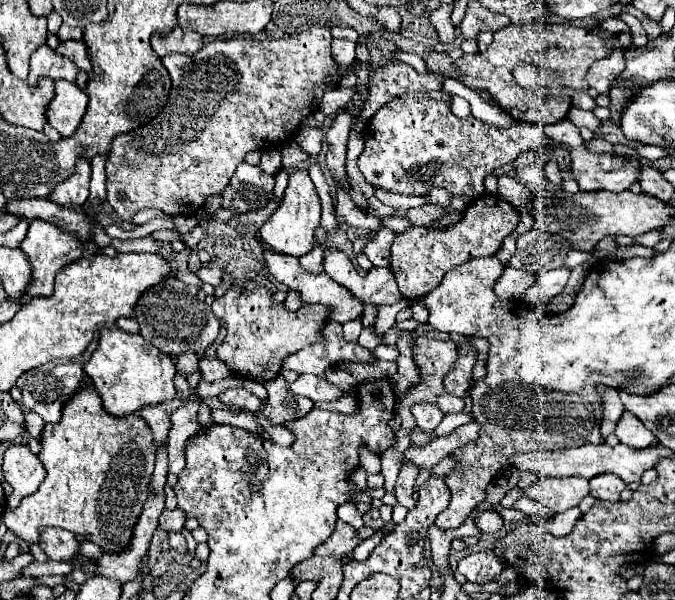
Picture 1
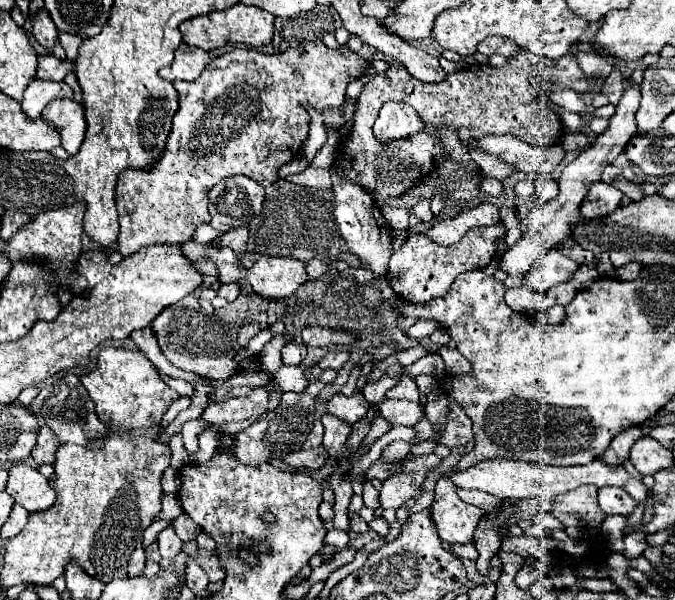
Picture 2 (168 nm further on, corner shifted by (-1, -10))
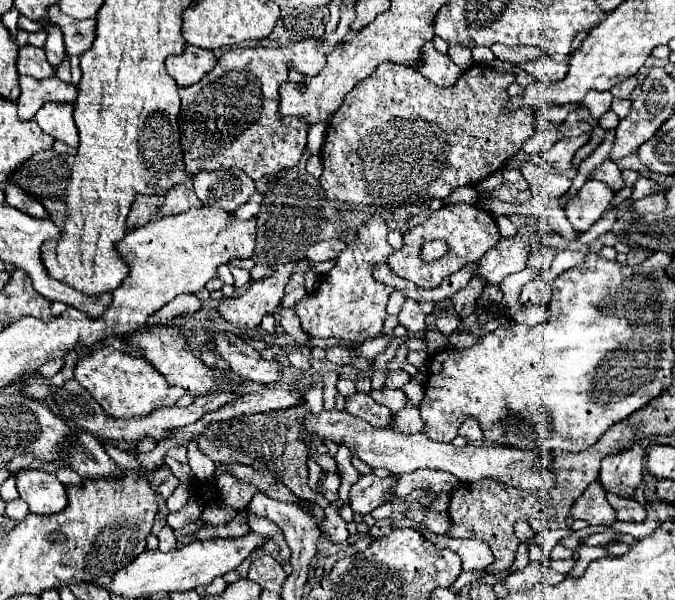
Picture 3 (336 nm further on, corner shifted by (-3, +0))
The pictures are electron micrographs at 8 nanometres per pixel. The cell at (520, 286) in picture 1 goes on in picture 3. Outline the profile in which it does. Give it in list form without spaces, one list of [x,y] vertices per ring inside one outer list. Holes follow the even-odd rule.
[[[533,280],[533,282],[529,282],[529,284],[523,286],[521,302],[527,304],[527,300],[529,300],[531,304],[547,304],[549,296],[551,296],[551,284],[543,282],[543,280]],[[523,294],[527,294],[527,298],[523,298]]]

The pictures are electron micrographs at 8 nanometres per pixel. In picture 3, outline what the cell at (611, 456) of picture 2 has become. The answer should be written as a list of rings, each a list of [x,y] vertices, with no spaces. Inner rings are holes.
[[[633,446],[627,452],[611,454],[601,462],[599,484],[603,484],[605,492],[617,492],[617,496],[635,498],[635,490],[641,484],[643,476],[643,450]]]

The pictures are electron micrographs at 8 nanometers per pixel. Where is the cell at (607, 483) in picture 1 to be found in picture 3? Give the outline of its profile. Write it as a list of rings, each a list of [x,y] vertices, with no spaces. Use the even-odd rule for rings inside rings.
[[[607,494],[607,500],[615,508],[617,520],[623,520],[623,522],[645,522],[647,514],[645,514],[645,508],[639,502],[627,500],[627,498],[621,498],[621,496],[615,496],[615,494]]]

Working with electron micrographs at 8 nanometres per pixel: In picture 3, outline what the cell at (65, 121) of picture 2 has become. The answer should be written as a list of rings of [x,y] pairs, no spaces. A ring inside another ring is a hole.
[[[65,102],[43,104],[43,108],[39,108],[39,112],[35,114],[35,122],[41,126],[45,134],[53,136],[55,140],[61,140],[73,148],[79,146],[71,104],[65,104]]]

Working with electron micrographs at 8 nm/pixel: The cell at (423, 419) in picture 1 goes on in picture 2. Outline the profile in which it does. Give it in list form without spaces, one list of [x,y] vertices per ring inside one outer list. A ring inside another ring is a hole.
[[[383,400],[379,404],[381,416],[389,424],[403,424],[403,426],[415,426],[425,416],[423,402],[409,402],[409,400]]]

